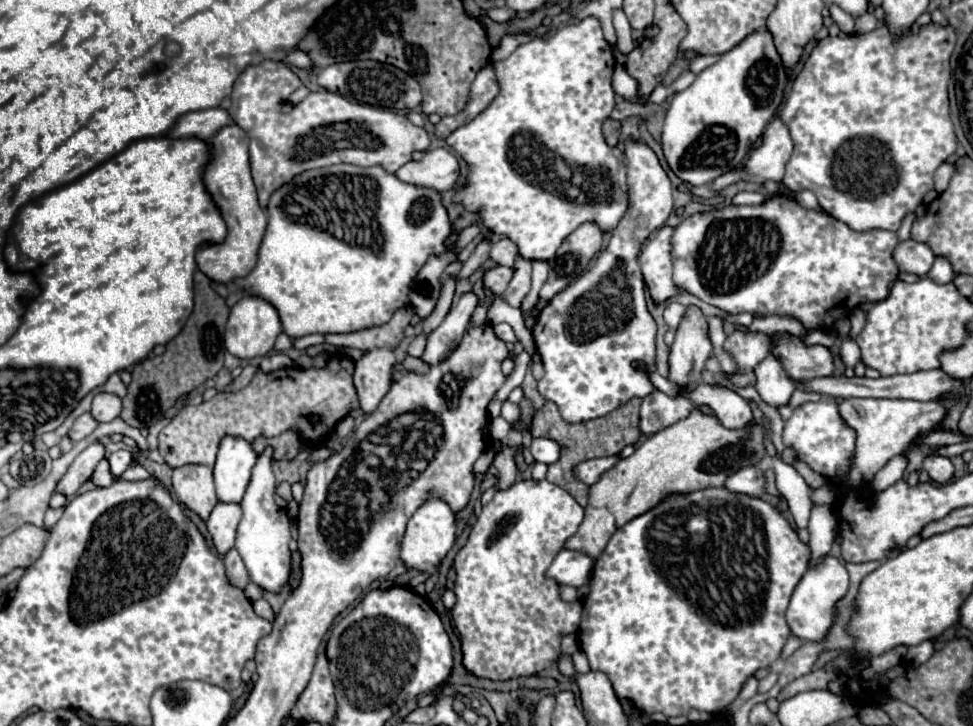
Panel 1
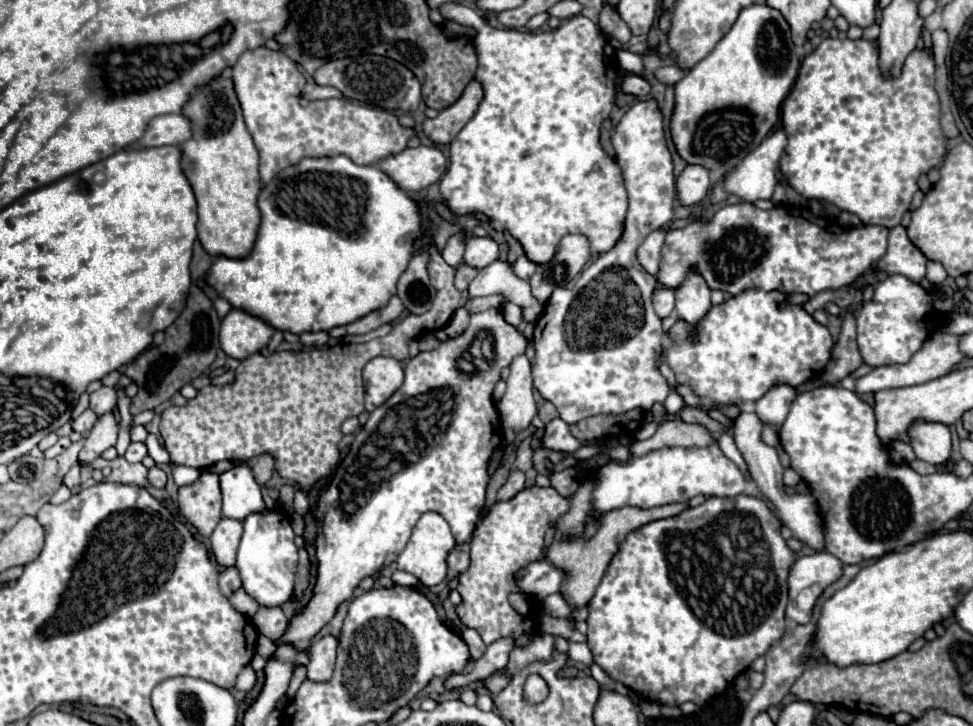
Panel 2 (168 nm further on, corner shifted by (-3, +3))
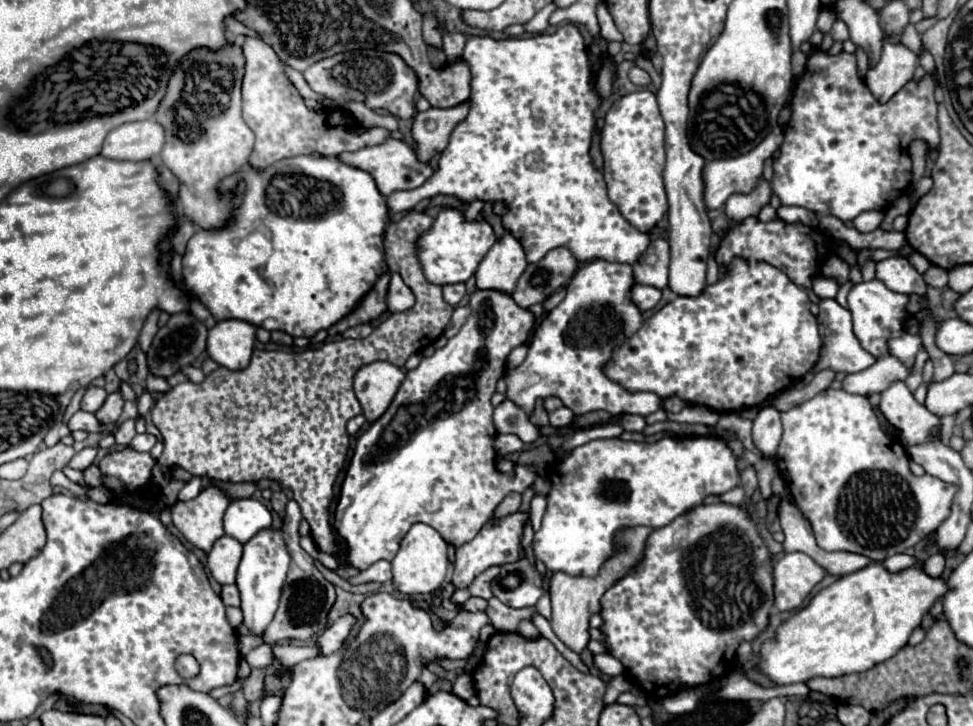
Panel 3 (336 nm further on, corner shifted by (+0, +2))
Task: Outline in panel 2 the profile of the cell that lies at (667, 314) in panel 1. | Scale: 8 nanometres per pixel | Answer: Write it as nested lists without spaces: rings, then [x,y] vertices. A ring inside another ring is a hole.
[[[656,290],[652,296],[652,302],[654,302],[654,310],[660,318],[670,316],[674,310],[674,302],[676,302],[674,290]]]

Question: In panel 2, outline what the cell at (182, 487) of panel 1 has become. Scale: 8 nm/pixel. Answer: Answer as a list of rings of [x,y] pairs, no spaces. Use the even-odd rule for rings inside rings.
[[[202,470],[194,484],[178,490],[180,514],[194,524],[204,536],[210,536],[222,518],[222,496],[218,486],[218,474]]]

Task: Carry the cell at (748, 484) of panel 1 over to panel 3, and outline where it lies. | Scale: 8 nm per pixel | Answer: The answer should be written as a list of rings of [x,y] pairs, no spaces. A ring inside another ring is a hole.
[[[665,437],[655,443],[623,439],[595,439],[575,447],[567,457],[555,461],[549,473],[551,489],[541,529],[535,531],[533,551],[551,573],[563,571],[573,577],[597,577],[601,565],[617,553],[617,533],[645,525],[659,529],[675,517],[699,507],[707,495],[721,495],[739,483],[735,455],[721,437]]]

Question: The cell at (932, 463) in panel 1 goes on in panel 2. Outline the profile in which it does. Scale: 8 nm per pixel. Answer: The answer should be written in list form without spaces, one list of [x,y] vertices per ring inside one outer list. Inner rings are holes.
[[[918,422],[910,428],[910,446],[914,448],[914,454],[918,460],[930,462],[934,466],[944,464],[950,460],[950,430],[944,424],[932,424],[932,422]]]

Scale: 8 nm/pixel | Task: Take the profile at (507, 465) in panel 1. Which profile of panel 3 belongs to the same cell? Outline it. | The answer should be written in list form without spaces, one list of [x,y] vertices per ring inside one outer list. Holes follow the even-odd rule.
[[[509,493],[495,509],[495,519],[501,519],[501,517],[507,517],[511,513],[517,513],[519,511],[519,505],[521,505],[521,495],[519,493]]]

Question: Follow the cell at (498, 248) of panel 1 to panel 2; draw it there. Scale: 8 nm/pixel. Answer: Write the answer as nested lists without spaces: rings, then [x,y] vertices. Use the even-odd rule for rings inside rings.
[[[472,238],[466,244],[466,254],[464,254],[464,262],[468,262],[474,268],[484,268],[492,262],[496,262],[500,258],[500,248],[494,240],[490,238]]]

